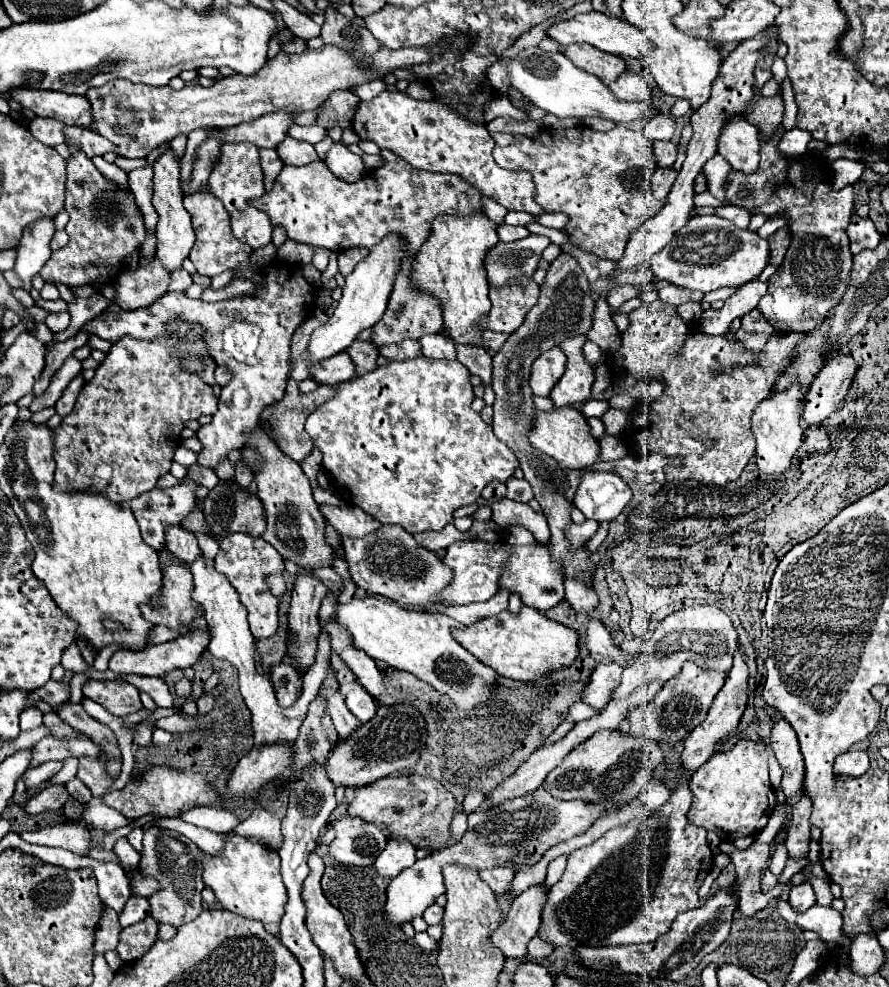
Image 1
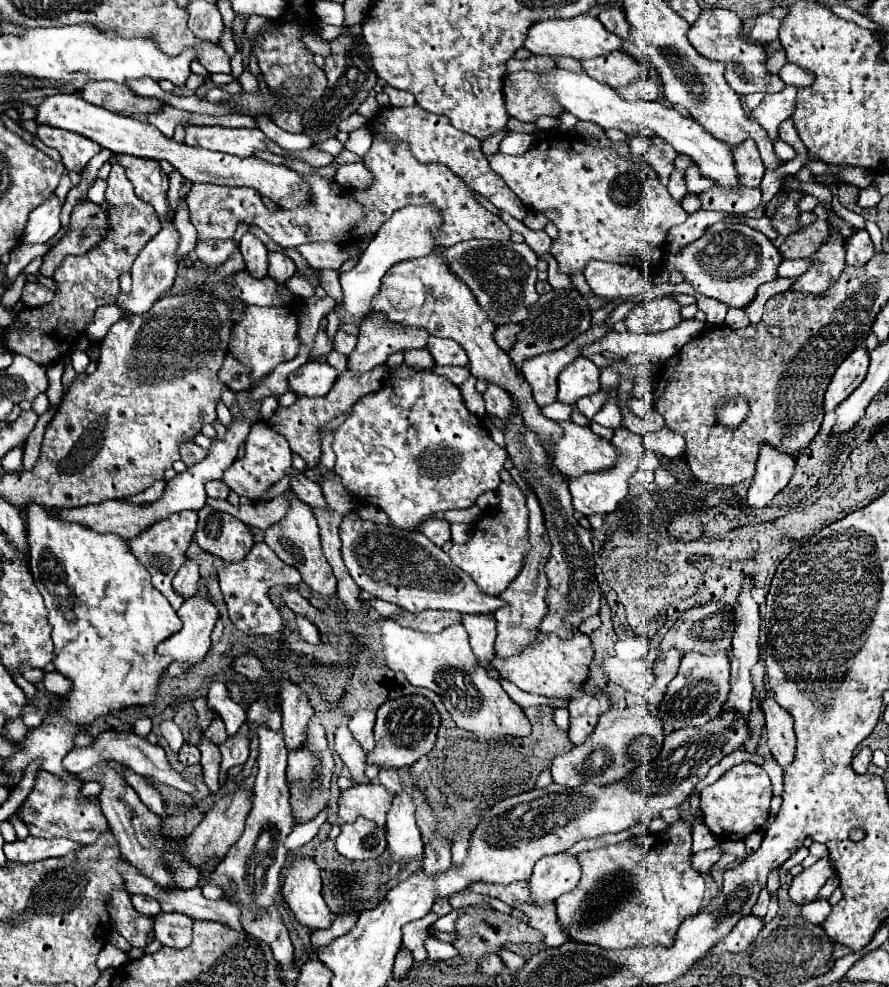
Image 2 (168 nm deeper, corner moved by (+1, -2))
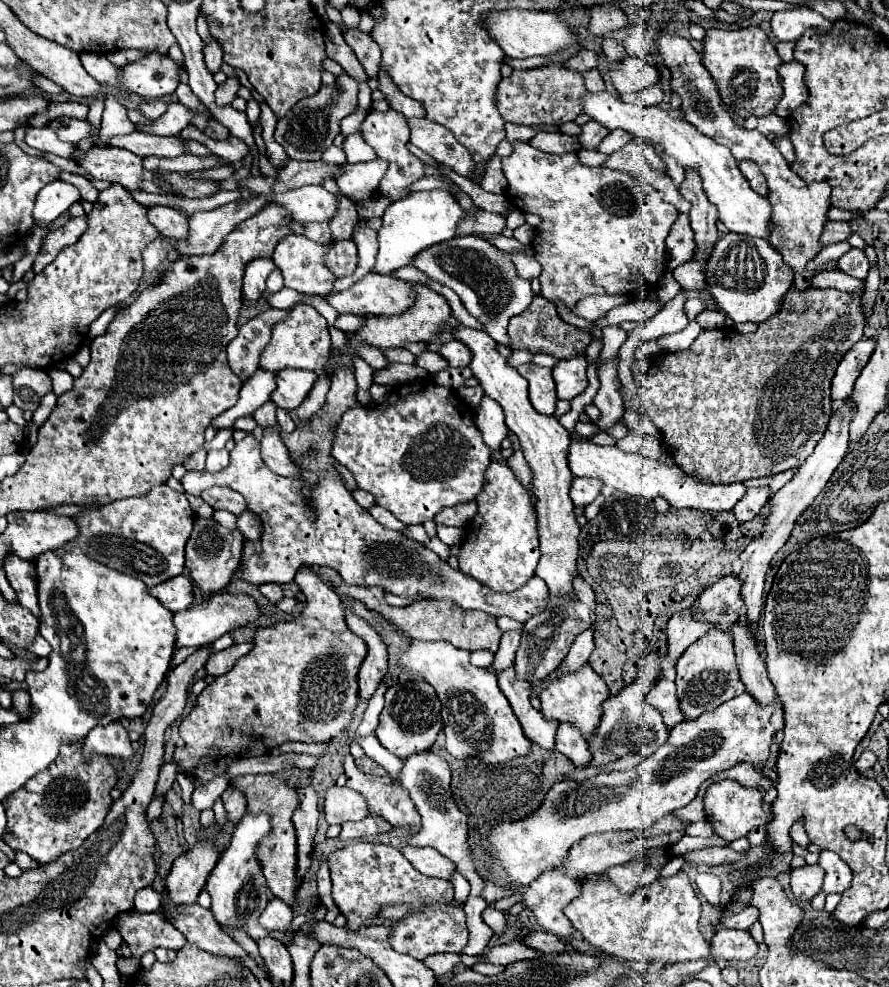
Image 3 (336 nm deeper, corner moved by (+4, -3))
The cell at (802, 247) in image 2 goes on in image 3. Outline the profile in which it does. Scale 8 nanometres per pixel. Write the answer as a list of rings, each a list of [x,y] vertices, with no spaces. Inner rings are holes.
[[[827,222],[827,228],[823,230],[823,244],[835,244],[835,242],[847,242],[851,236],[849,222]]]

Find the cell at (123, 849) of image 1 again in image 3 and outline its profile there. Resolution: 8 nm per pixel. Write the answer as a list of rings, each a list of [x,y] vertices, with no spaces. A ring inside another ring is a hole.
[[[69,742],[59,748],[59,756],[53,760],[51,768],[45,768],[43,772],[35,774],[23,788],[7,796],[5,800],[5,814],[7,814],[7,826],[3,834],[3,842],[13,848],[15,852],[21,850],[29,854],[39,864],[51,864],[55,862],[63,852],[79,848],[87,836],[91,836],[105,820],[109,806],[113,802],[111,790],[117,784],[117,772],[111,766],[107,756],[95,756],[89,762],[83,758],[83,742]]]

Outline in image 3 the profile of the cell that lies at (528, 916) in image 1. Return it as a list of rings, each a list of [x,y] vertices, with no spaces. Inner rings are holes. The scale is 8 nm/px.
[[[667,814],[661,820],[657,820],[651,828],[645,828],[645,830],[619,830],[619,832],[603,832],[595,836],[585,836],[577,844],[573,844],[567,864],[559,870],[575,878],[583,878],[585,874],[603,874],[607,868],[617,866],[617,864],[627,864],[629,860],[645,856],[649,850],[659,850],[659,848],[667,850],[675,846],[685,836],[687,826],[689,822],[677,818],[675,814]]]

